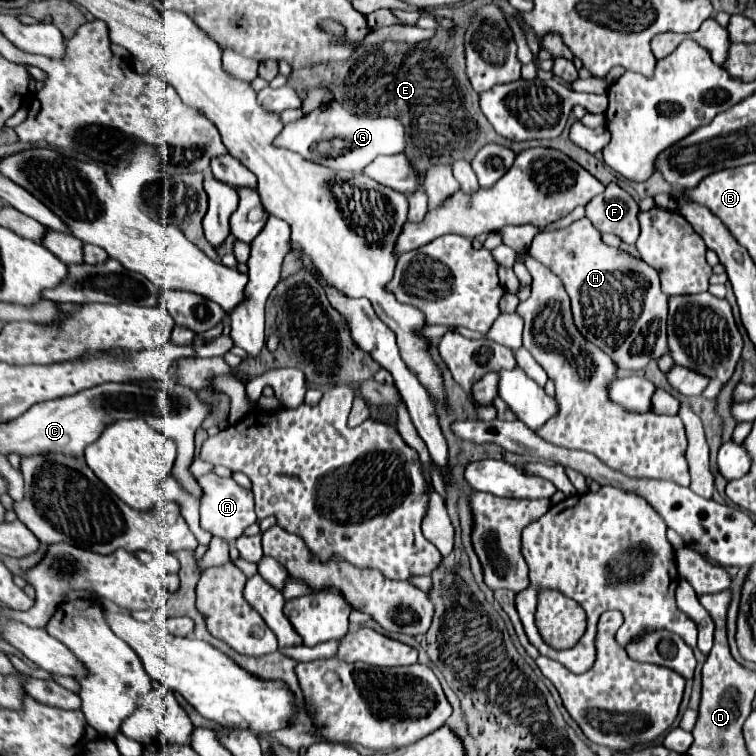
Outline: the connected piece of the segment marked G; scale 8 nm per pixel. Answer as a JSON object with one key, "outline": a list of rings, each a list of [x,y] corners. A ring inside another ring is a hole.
{"outline":[[[327,103],[319,109],[313,109],[311,113],[299,117],[297,121],[283,127],[281,137],[277,137],[273,143],[279,147],[285,147],[289,151],[299,153],[303,159],[309,159],[313,163],[321,163],[329,169],[347,169],[347,171],[361,171],[369,161],[373,161],[377,155],[395,155],[401,153],[407,145],[405,129],[399,119],[395,117],[369,117],[369,115],[355,115],[347,107],[339,103]],[[341,139],[341,145],[335,153],[327,153],[327,149],[315,149],[317,143]]]}

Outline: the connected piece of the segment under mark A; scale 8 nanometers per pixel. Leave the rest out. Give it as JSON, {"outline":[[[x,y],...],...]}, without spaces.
{"outline":[[[207,473],[199,477],[199,485],[205,493],[201,499],[201,527],[211,535],[231,543],[237,537],[241,537],[249,525],[257,521],[253,511],[253,493],[239,487],[233,479],[223,479],[223,477],[217,477],[215,473]]]}

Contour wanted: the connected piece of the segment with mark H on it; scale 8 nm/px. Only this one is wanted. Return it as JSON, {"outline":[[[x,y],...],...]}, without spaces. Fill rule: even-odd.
{"outline":[[[587,217],[565,229],[537,233],[529,255],[549,267],[571,297],[577,329],[597,347],[605,349],[619,369],[639,371],[651,359],[669,353],[667,345],[667,295],[661,291],[657,269],[627,251],[603,243],[601,233]]]}

